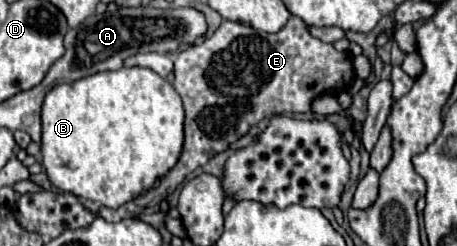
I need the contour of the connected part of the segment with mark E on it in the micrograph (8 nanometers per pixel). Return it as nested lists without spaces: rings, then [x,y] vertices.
[[[293,16],[277,34],[267,34],[239,22],[221,22],[219,30],[203,44],[179,52],[175,58],[175,90],[185,108],[185,144],[177,164],[147,194],[119,206],[117,210],[95,210],[107,222],[137,216],[143,208],[167,198],[187,174],[207,164],[217,152],[225,152],[231,142],[247,134],[259,120],[275,112],[309,112],[313,98],[327,90],[347,90],[355,78],[349,52],[337,52],[309,34],[309,26]]]

